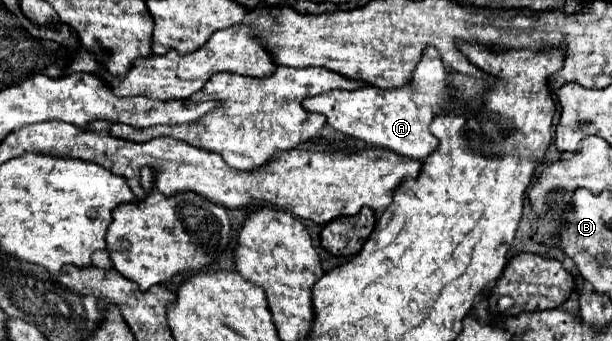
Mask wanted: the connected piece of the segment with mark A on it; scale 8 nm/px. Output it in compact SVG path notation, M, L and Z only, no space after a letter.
M427 46L407 86L401 86L399 90L383 90L375 86L357 90L331 90L327 94L305 98L303 108L323 114L329 126L347 136L359 138L379 148L395 150L397 154L407 158L423 160L437 148L437 140L429 132L431 120L439 114L439 110L443 112L447 106L453 106L451 102L447 102L447 76L449 72L443 68L439 52Z

